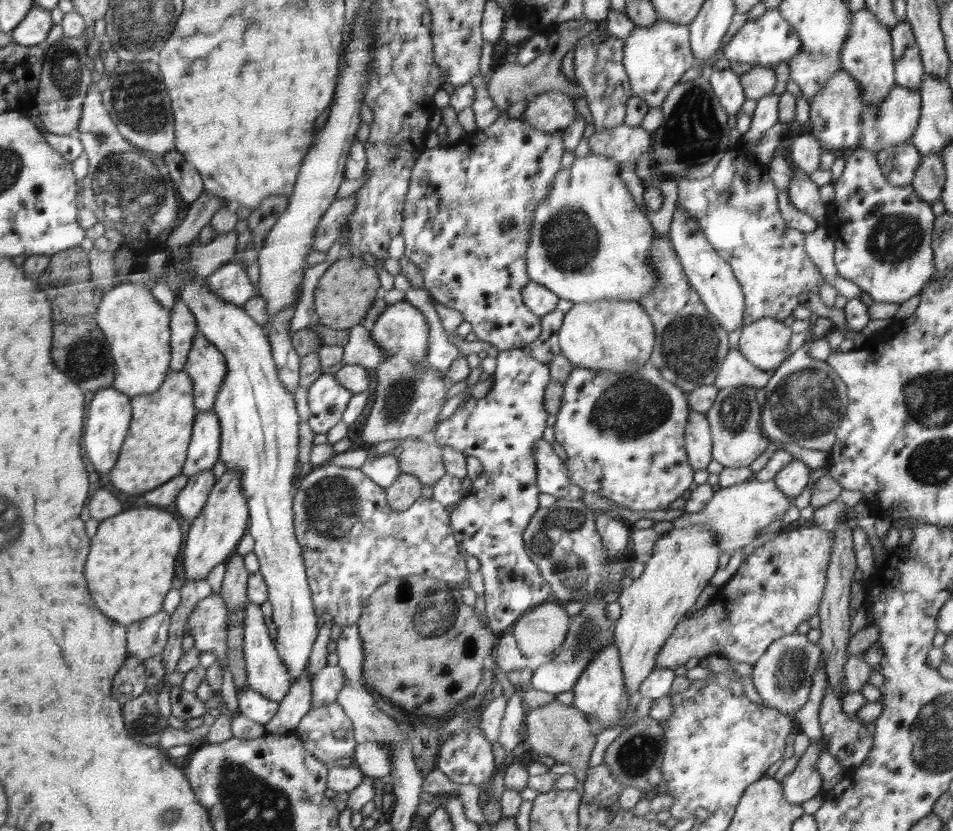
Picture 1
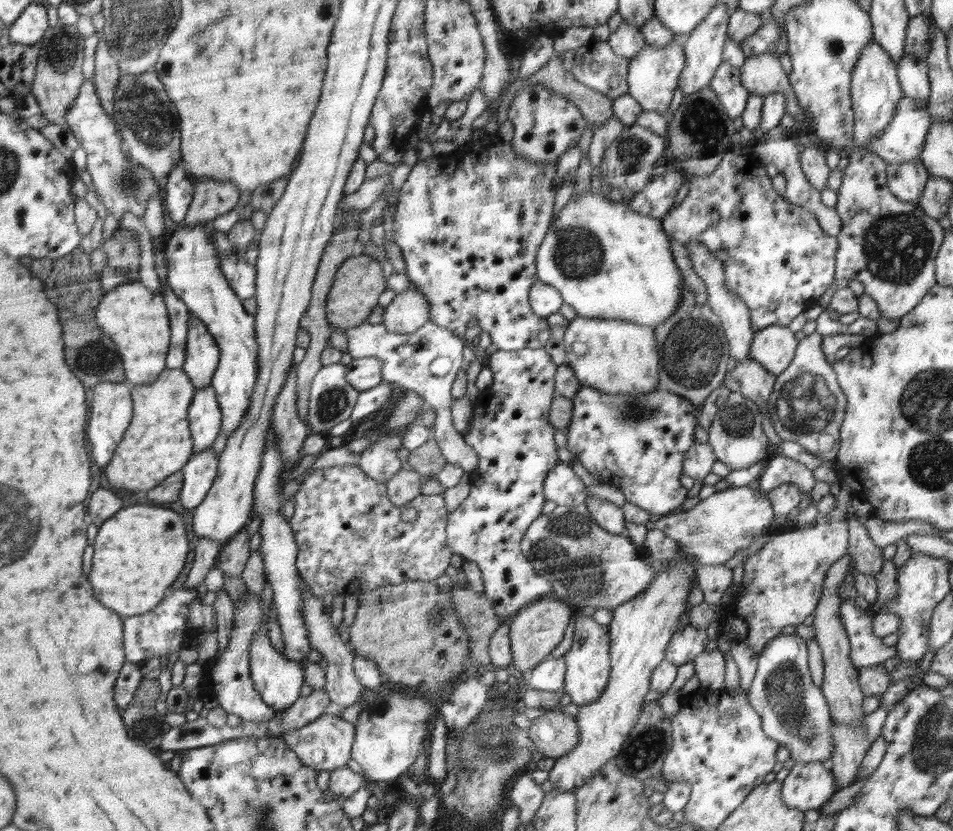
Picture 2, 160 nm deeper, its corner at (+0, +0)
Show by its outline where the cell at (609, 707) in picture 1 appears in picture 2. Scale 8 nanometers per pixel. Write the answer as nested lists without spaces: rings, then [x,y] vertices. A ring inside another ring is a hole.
[[[576,611],[576,630],[574,641],[570,650],[564,654],[566,663],[569,664],[565,672],[565,692],[570,695],[571,703],[583,707],[594,702],[604,690],[609,679],[610,666],[610,636],[609,626],[597,623],[590,616],[583,616]]]

